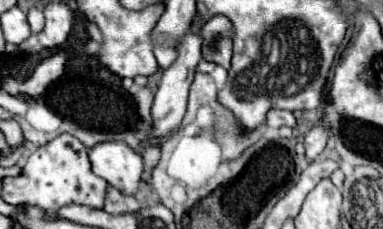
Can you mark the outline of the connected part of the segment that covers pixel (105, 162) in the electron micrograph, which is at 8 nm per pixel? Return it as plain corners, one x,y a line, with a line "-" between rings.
109,140
95,144
89,150
91,168
97,176
107,180
123,194
137,194
141,188
141,174
143,174
143,160
141,156
121,144
121,140

